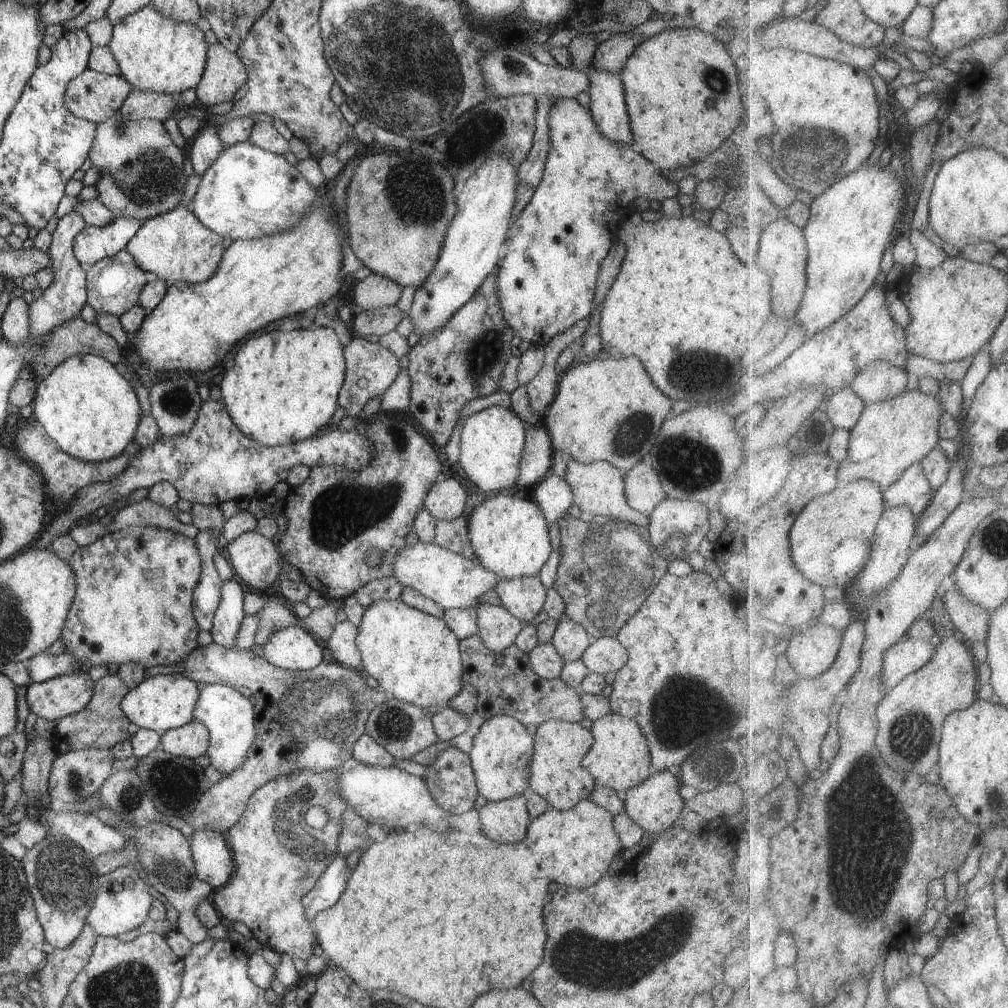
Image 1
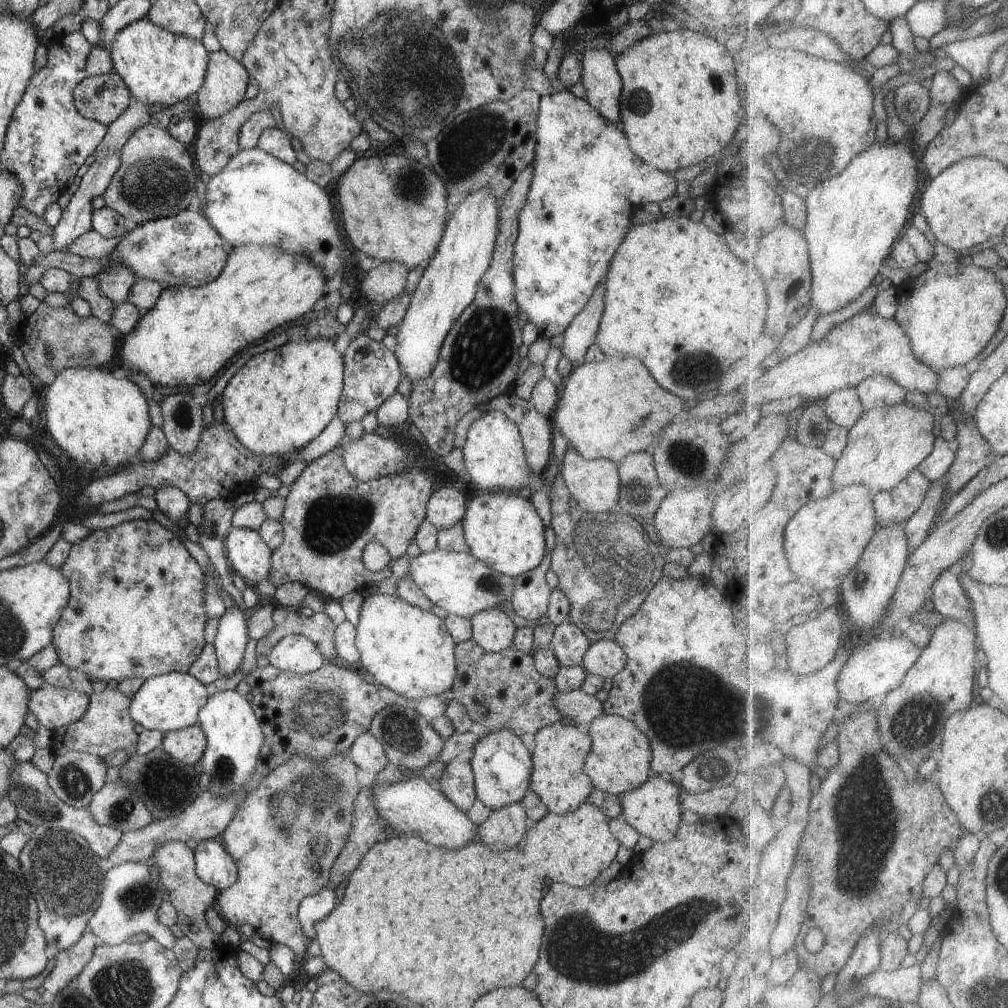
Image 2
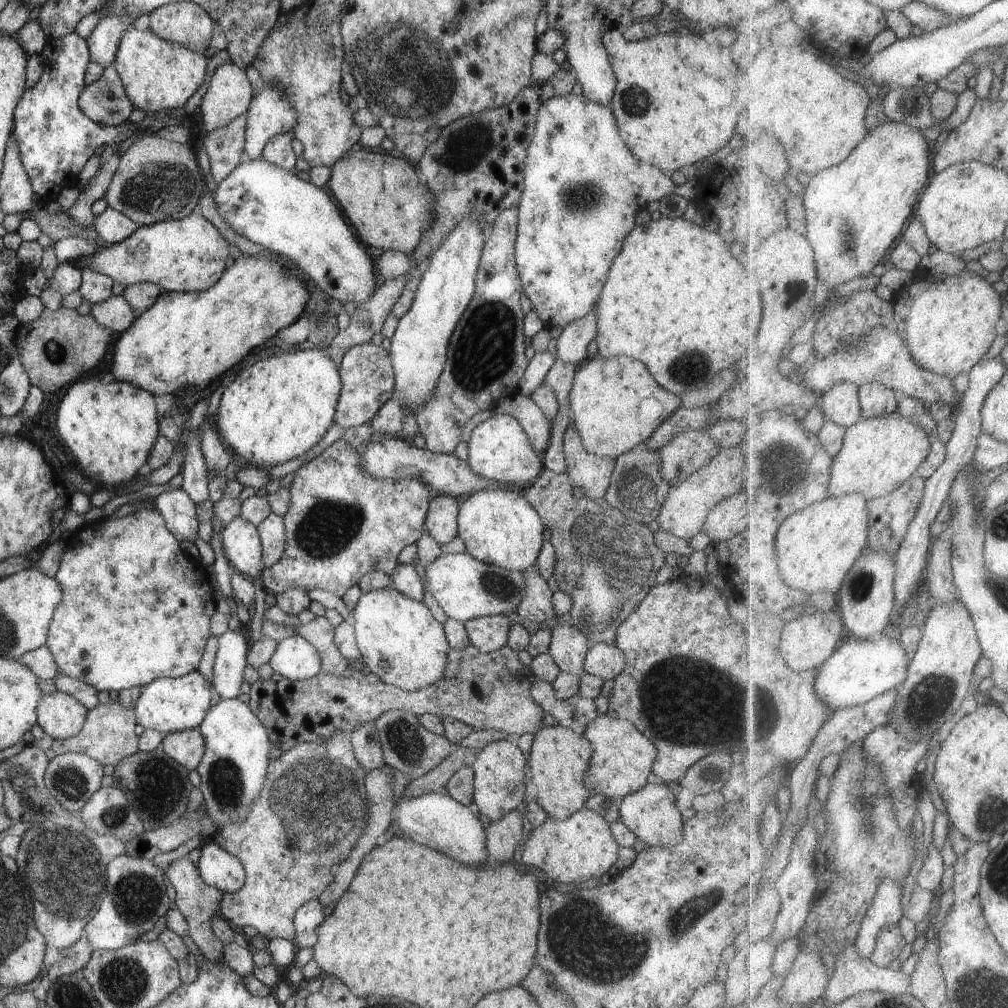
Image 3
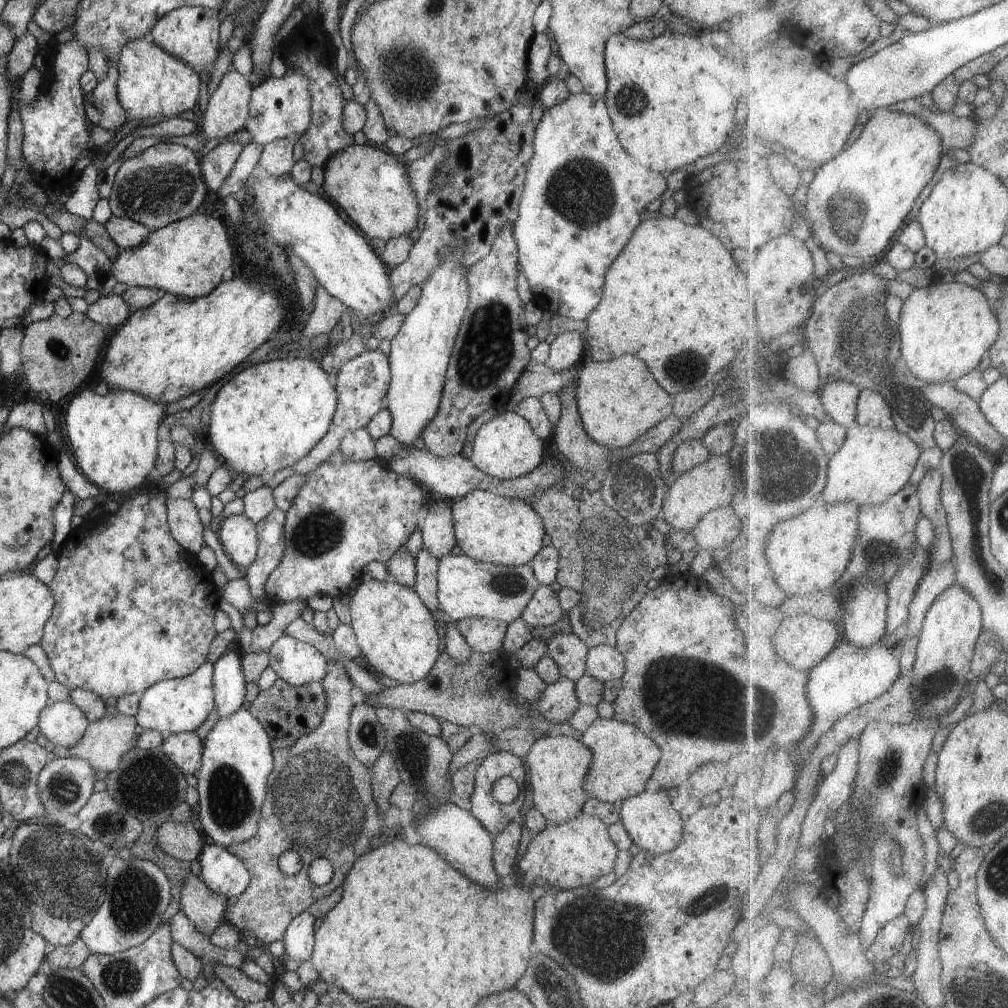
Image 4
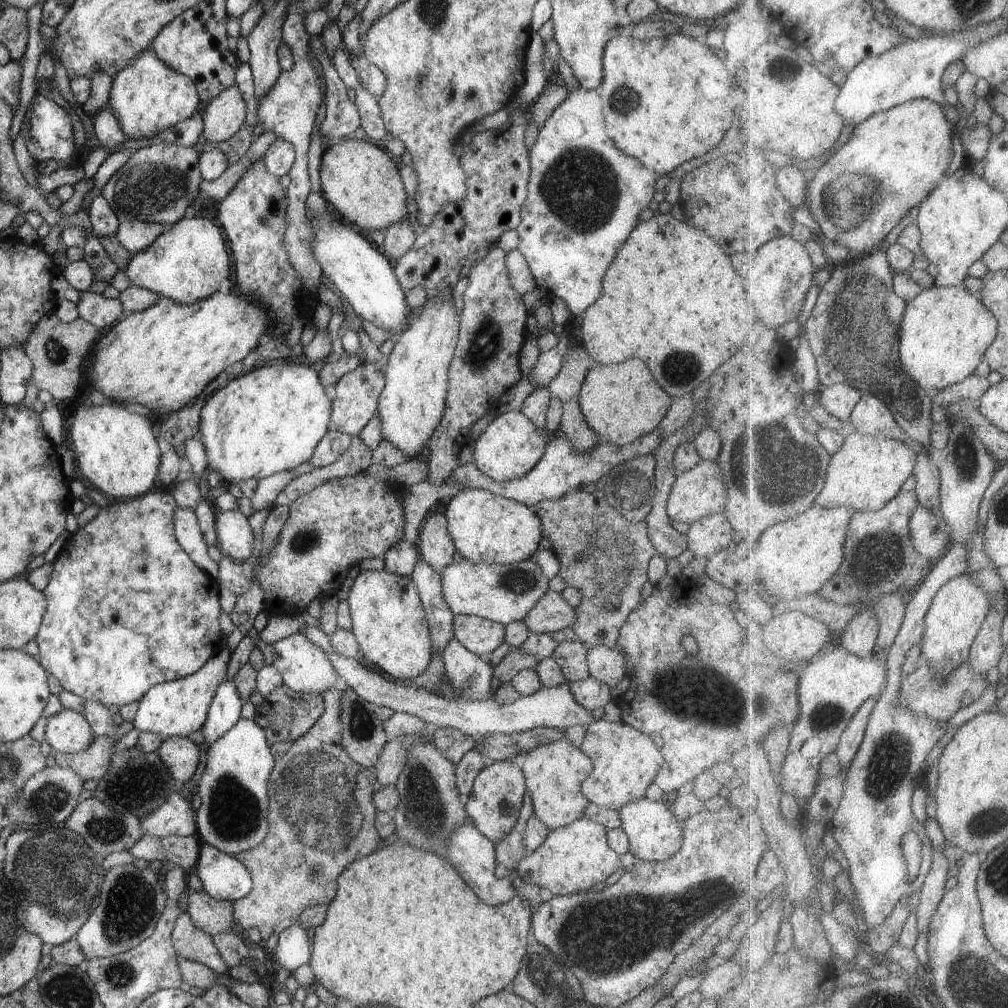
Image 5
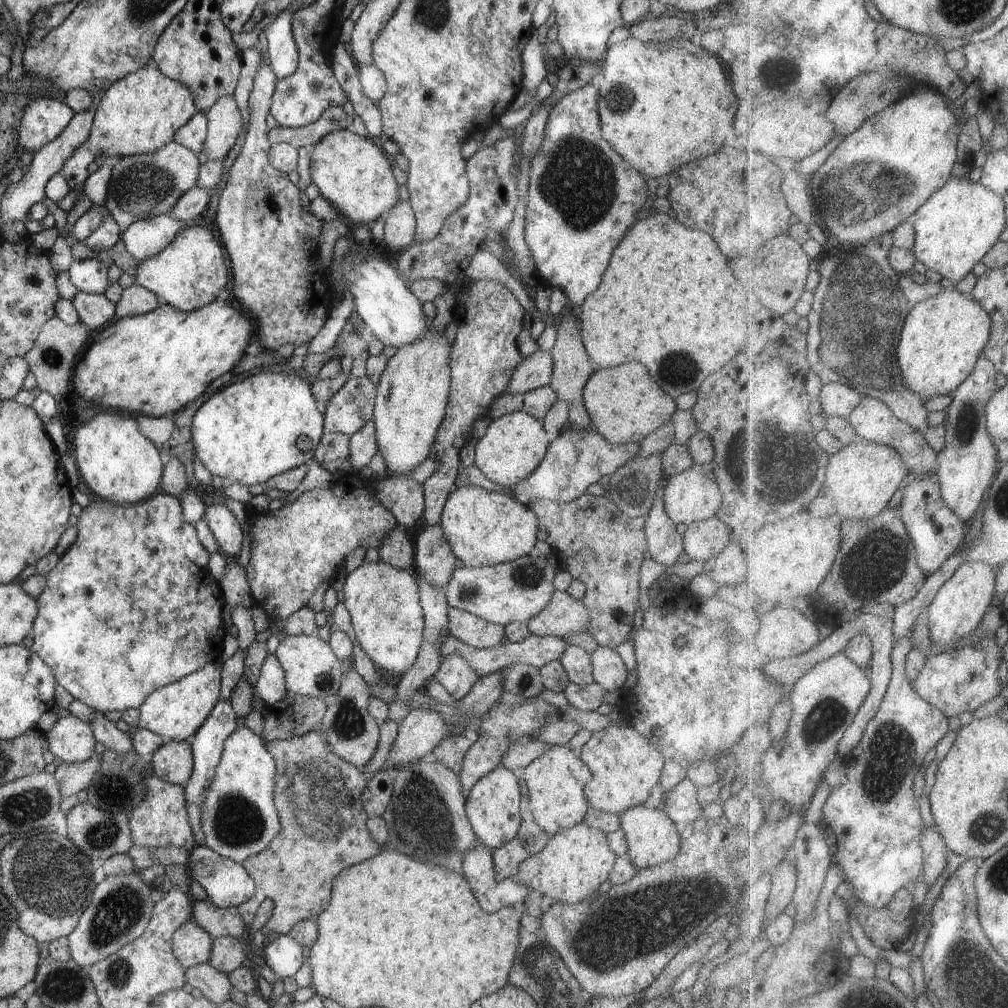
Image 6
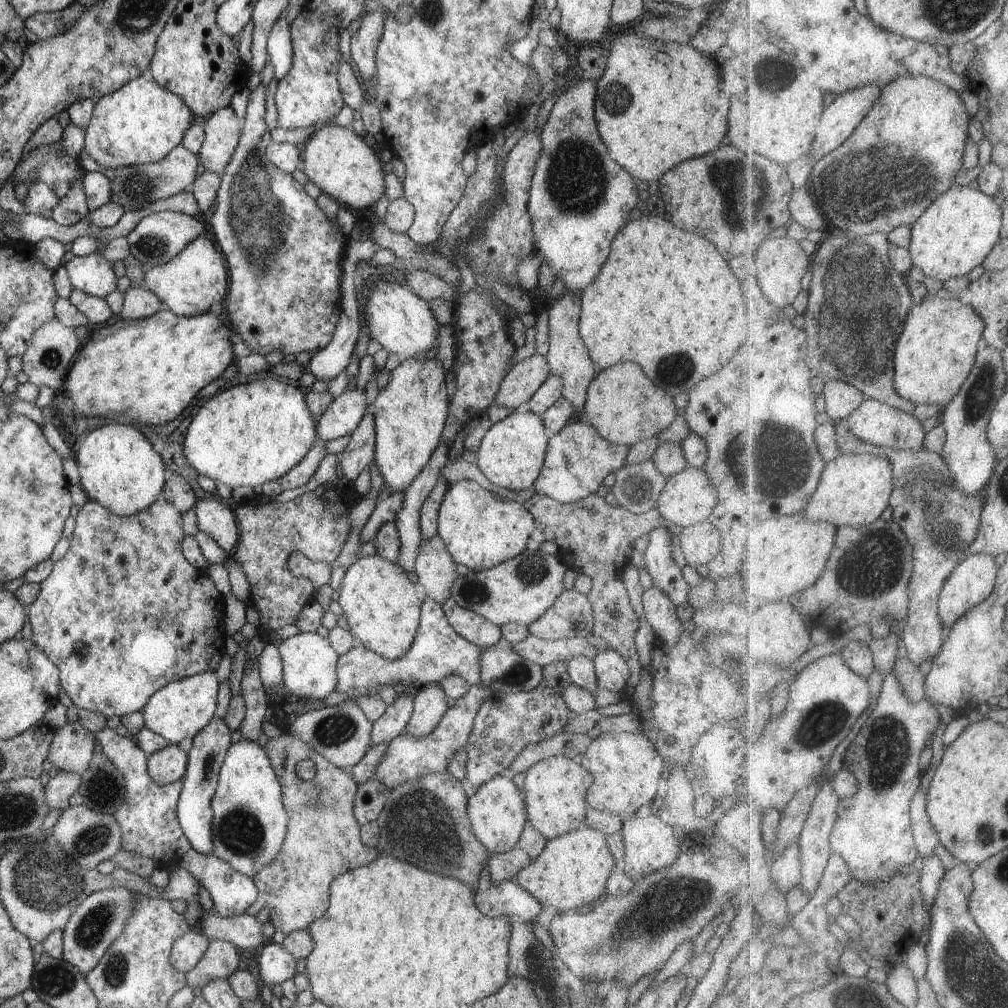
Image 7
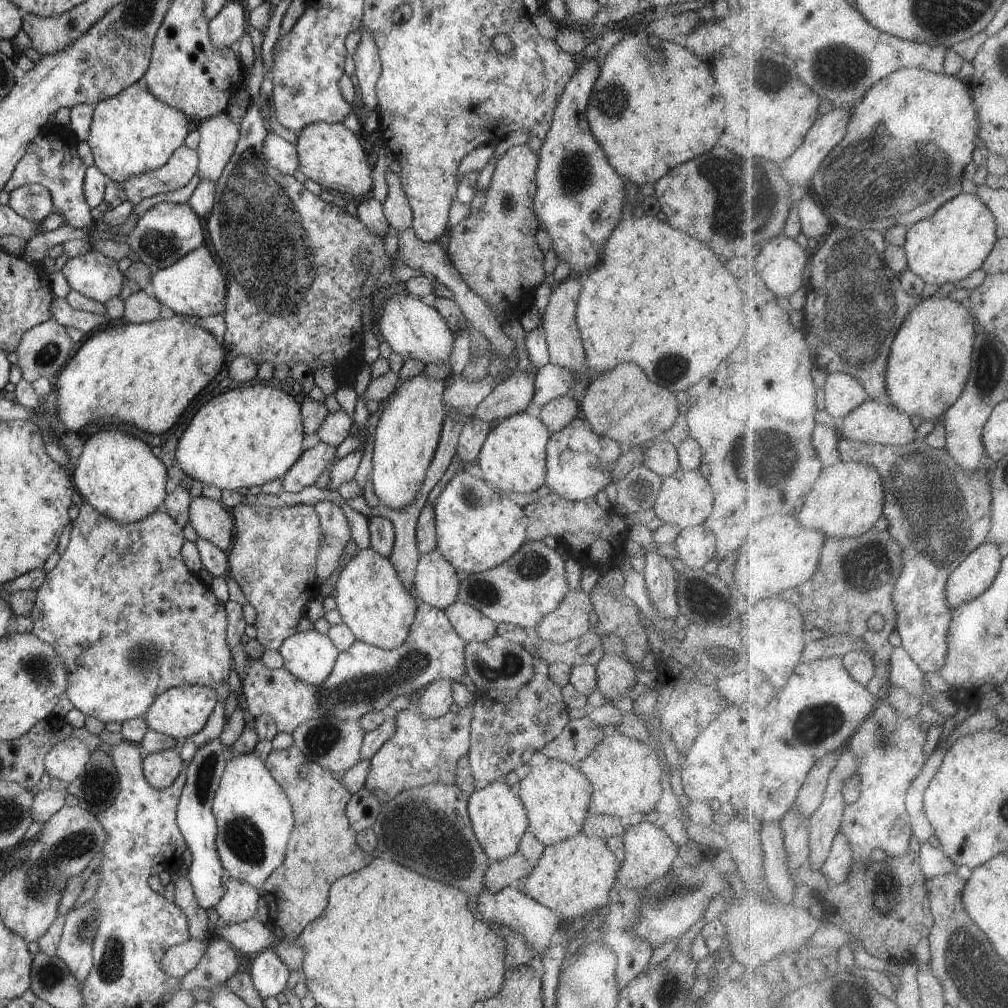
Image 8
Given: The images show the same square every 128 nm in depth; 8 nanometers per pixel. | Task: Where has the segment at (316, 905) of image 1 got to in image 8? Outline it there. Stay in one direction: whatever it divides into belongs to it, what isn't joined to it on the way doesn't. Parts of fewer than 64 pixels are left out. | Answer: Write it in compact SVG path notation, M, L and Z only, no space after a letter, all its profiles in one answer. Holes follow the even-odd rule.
M272 949L260 953L252 962L250 976L262 1000L278 996L286 988L290 971Z

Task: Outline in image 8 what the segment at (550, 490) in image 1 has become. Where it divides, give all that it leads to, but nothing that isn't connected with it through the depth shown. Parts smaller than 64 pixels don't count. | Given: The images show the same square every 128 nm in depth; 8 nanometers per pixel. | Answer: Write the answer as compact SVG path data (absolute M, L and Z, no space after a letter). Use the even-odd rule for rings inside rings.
M525 412L512 415L502 419L490 431L473 468L487 483L502 490L502 495L511 496L514 492L530 494L546 482L546 449L549 438L549 429L538 417Z

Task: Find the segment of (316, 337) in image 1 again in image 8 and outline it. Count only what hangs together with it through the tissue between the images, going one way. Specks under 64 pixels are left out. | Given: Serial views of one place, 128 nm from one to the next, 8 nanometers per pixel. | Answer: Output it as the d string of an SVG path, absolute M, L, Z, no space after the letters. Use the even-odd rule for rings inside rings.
M259 382L218 394L190 419L178 440L176 462L184 474L221 491L281 479L304 452L300 405L292 395Z

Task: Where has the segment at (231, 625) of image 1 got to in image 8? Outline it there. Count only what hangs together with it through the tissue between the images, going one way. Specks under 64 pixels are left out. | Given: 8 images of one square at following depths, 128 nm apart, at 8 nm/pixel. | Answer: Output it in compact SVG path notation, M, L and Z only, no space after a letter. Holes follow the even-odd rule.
M219 738L207 742L198 749L191 762L185 766L184 772L187 774L187 780L181 790L177 806L176 824L181 830L187 849L192 855L187 879L192 885L198 904L205 911L208 908L215 908L225 893L223 884L227 875L217 851L217 820L212 812L212 807L222 773L228 761L226 753L227 748L220 742Z

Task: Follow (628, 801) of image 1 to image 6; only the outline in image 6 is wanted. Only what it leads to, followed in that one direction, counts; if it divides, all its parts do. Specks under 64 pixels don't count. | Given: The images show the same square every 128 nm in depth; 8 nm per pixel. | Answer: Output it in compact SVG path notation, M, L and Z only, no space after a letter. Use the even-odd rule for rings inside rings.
M644 805L629 808L621 814L620 826L627 840L626 856L637 869L647 869L678 856L681 838L664 810L649 809Z

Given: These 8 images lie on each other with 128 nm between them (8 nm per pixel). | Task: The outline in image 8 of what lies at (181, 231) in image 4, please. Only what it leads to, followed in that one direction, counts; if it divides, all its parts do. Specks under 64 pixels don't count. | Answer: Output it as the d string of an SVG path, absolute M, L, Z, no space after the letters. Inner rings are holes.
M204 245L179 258L172 266L155 271L151 284L156 300L182 318L200 320L225 312L226 280L218 270L212 252Z

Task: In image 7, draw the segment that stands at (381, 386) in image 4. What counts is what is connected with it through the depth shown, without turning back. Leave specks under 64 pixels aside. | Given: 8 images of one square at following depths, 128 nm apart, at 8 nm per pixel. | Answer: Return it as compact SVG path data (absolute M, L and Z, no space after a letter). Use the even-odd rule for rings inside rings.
M345 390L317 418L316 432L322 442L352 434L368 410L365 390Z

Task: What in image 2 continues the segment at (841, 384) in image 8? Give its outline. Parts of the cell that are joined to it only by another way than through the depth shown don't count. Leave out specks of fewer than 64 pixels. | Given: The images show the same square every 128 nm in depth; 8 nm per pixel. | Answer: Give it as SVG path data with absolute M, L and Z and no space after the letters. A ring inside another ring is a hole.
M850 387L832 393L824 404L828 416L838 425L851 429L865 416L859 388Z

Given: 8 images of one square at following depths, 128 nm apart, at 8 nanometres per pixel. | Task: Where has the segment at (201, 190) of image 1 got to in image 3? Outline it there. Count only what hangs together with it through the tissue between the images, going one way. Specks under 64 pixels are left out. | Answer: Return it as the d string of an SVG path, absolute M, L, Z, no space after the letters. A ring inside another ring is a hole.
M245 157L213 191L211 200L214 200L216 210L228 226L248 240L291 261L330 299L339 300L342 304L352 300L358 306L372 297L380 286L374 258L368 255L365 245L344 222L332 198L314 183L298 178L293 171L274 166L262 158Z

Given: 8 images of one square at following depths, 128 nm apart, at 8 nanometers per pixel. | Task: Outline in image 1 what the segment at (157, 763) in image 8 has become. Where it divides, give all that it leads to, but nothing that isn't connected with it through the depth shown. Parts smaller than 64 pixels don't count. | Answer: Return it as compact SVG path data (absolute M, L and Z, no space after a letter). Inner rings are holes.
M194 720L187 725L161 732L160 748L174 756L198 758L209 745L208 729Z

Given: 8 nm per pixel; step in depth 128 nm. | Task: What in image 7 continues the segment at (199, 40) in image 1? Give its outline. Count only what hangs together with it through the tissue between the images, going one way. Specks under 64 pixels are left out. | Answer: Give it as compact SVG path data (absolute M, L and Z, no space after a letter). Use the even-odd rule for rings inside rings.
M140 75L117 91L95 101L93 115L85 130L85 149L83 152L87 153L100 166L112 170L158 162L173 148L181 144L184 133L194 121L193 118L192 111L178 95L172 94L154 82L154 79L146 80ZM81 170L81 176L70 187L68 194L59 199L58 206L49 212L50 219L54 219L59 225L72 226L87 216L88 208L84 189L81 187L81 178L85 170Z

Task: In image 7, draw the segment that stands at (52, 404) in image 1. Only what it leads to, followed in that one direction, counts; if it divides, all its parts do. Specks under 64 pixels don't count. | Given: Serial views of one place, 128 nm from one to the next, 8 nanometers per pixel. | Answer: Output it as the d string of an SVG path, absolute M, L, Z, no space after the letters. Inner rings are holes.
M108 424L84 436L79 452L73 454L78 466L79 486L88 499L117 515L135 515L162 499L165 464L153 444L132 425Z

